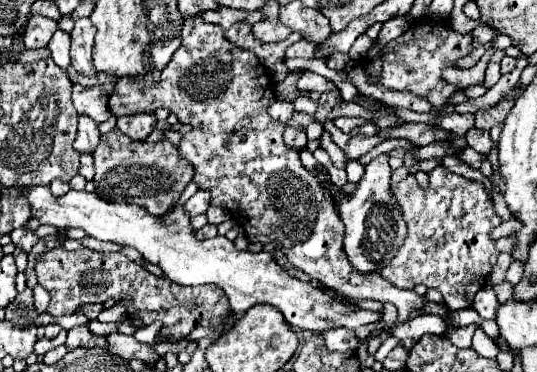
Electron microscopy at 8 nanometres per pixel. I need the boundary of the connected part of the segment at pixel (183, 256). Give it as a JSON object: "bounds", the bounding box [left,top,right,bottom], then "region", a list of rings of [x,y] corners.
{"bounds":[22,185,382,331],"region":[[[38,185],[22,193],[22,197],[30,201],[32,217],[36,217],[40,223],[48,223],[58,229],[80,227],[90,237],[96,237],[100,241],[116,241],[126,247],[134,247],[144,255],[146,261],[158,265],[166,273],[166,277],[170,277],[174,283],[218,285],[228,295],[230,307],[236,313],[236,317],[246,313],[254,305],[268,303],[282,311],[288,325],[310,331],[324,331],[336,327],[346,327],[354,331],[360,325],[382,321],[382,313],[378,311],[350,307],[340,299],[324,293],[320,287],[312,287],[310,283],[292,277],[266,251],[262,253],[252,253],[248,249],[240,251],[232,241],[220,235],[208,241],[198,241],[190,227],[190,215],[182,207],[174,207],[168,219],[158,221],[154,215],[150,215],[146,209],[140,209],[138,205],[110,203],[100,199],[96,193],[88,191],[70,189],[64,197],[56,199],[48,187]]]}

